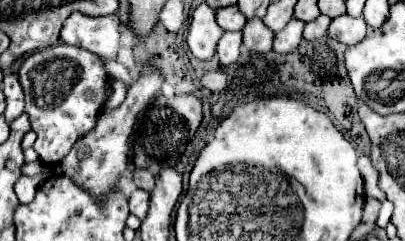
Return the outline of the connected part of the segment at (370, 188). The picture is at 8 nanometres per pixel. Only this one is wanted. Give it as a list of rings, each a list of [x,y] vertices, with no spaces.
[[[362,155],[358,159],[358,169],[362,173],[362,179],[364,179],[364,193],[366,197],[374,197],[378,201],[384,201],[384,193],[378,189],[378,175],[374,171],[374,167],[370,165],[370,157],[368,155]]]

